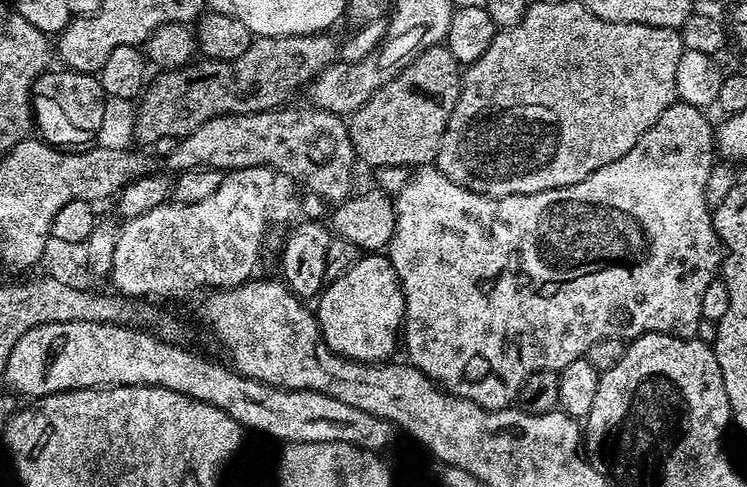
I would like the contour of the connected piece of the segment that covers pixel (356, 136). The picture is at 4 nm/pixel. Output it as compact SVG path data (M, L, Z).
M406 66L399 72L393 80L388 80L367 100L357 112L351 113L350 123L348 124L348 133L352 139L352 145L356 151L357 157L361 161L364 160L368 164L372 164L373 169L385 168L386 166L428 166L435 161L436 156L440 152L440 139L444 136L444 132L448 129L448 120L452 117L454 106L460 97L460 85L462 83L462 72L459 67L451 66L452 68L412 68L416 66Z

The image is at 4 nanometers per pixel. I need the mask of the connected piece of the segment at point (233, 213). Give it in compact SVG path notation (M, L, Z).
M267 167L229 171L210 198L165 202L134 217L119 229L110 281L117 293L133 298L176 296L195 288L235 288L253 275L277 173Z

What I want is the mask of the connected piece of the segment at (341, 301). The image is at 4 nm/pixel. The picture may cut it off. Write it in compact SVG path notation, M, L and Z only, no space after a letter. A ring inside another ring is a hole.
M364 254L347 268L341 276L335 277L318 297L318 319L320 332L325 342L340 356L347 360L360 360L364 364L378 364L389 359L388 356L398 348L398 337L404 322L404 291L396 277L394 266L384 254Z

